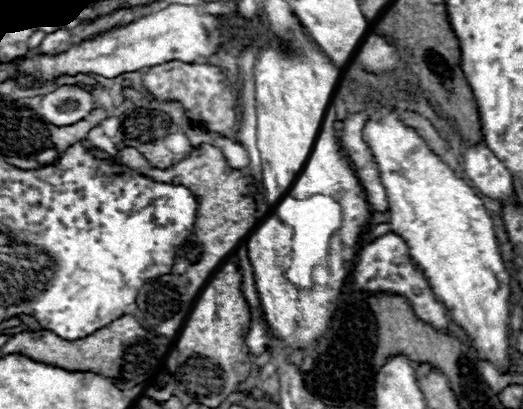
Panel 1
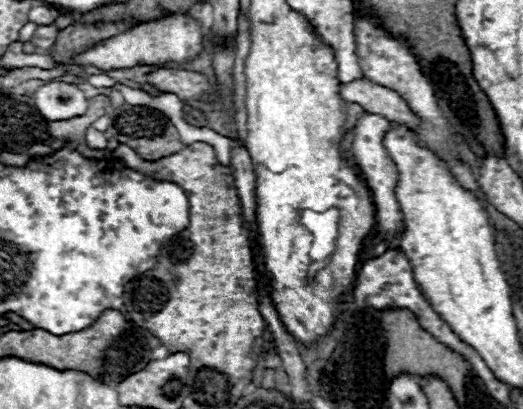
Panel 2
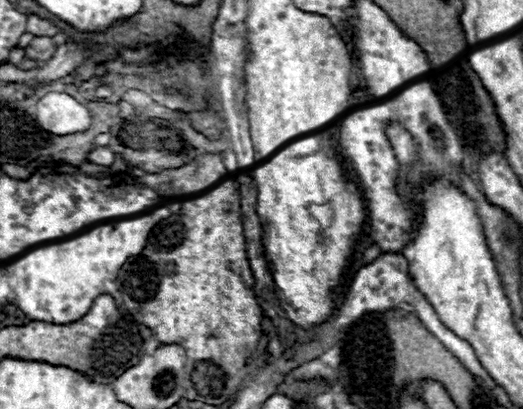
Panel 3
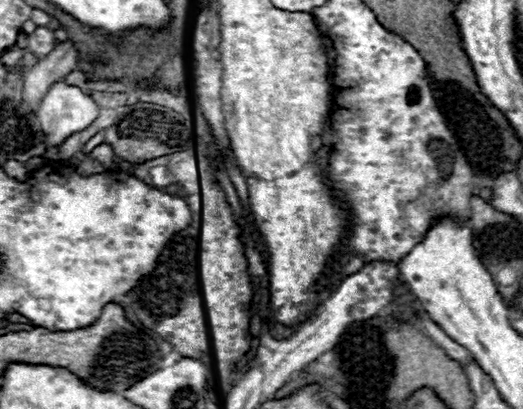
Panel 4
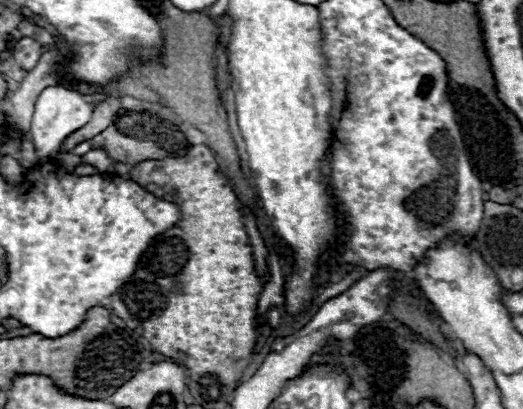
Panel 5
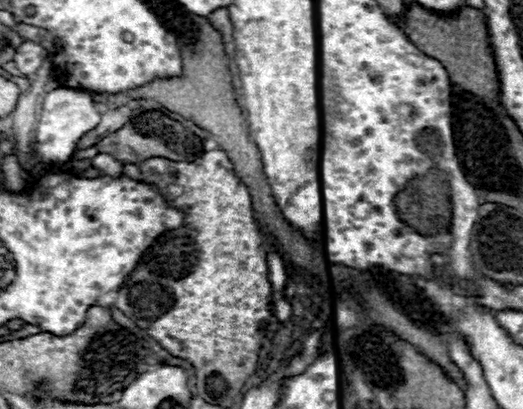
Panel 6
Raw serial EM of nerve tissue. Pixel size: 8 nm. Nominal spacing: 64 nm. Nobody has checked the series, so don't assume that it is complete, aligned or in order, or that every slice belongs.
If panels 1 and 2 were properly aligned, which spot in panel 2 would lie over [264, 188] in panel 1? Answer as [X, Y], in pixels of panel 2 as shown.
[256, 182]

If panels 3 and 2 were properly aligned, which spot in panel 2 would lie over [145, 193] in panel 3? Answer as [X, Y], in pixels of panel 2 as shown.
[137, 182]

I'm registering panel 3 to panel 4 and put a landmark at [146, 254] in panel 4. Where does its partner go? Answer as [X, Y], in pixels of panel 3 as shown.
[130, 238]

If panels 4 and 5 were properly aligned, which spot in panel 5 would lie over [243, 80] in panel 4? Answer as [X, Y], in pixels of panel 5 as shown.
[257, 76]

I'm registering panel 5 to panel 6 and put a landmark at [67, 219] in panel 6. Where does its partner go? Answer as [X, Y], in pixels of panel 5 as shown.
[61, 219]

